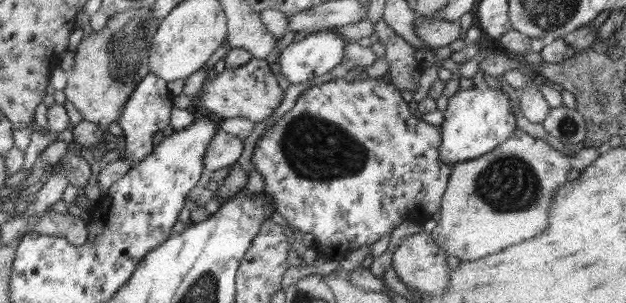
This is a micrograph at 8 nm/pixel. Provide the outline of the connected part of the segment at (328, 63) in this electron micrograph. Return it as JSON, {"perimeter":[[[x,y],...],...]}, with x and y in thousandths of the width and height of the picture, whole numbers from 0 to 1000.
{"perimeter":[[[532,99],[495,109],[482,135],[466,139],[452,162],[442,205],[442,241],[457,257],[463,281],[490,274],[503,254],[513,254],[551,201],[553,139],[545,116]]]}

